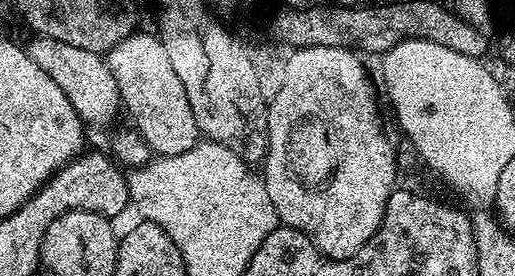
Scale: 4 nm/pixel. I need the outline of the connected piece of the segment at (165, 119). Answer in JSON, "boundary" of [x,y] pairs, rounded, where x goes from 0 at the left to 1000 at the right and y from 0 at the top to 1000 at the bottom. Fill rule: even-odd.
{"boundary":[[[307,120],[252,123],[208,185],[204,207],[212,261],[219,261],[219,290],[227,290],[233,373],[243,388],[243,413],[254,424],[252,453],[268,471],[295,562],[326,572],[367,551],[367,536],[388,511],[390,489],[375,435],[375,391],[367,391],[367,348],[359,348],[359,319]]]}

